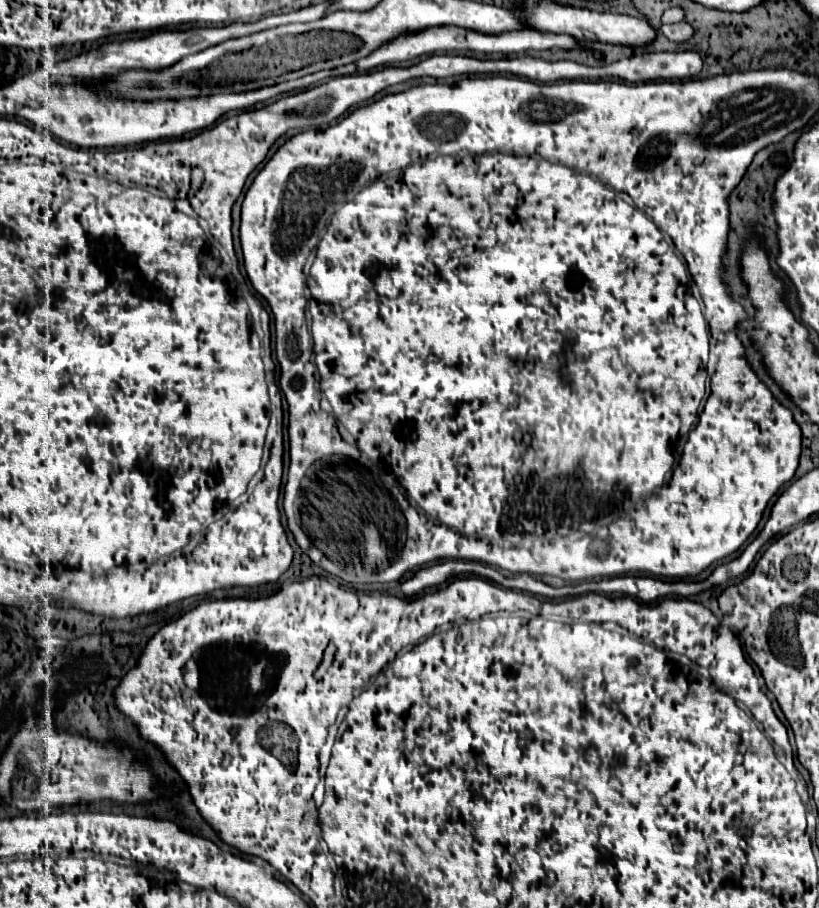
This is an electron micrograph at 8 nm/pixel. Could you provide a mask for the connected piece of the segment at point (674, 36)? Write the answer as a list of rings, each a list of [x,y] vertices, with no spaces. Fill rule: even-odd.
[[[682,20],[682,22],[676,22],[676,24],[664,24],[662,34],[672,42],[688,42],[688,38],[692,38],[694,30],[688,22]]]

